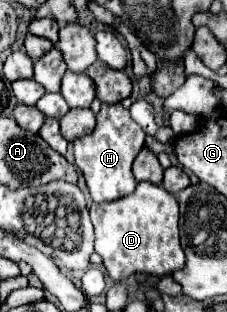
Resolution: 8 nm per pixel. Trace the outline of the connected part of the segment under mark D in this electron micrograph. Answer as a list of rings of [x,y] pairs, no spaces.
[[[138,184],[132,194],[116,200],[116,202],[92,204],[90,216],[92,216],[92,224],[96,228],[96,252],[102,256],[104,266],[114,282],[120,282],[122,278],[128,278],[134,272],[166,276],[184,266],[186,258],[184,258],[184,250],[180,246],[180,234],[178,234],[178,202],[170,192],[164,192],[162,186]]]

